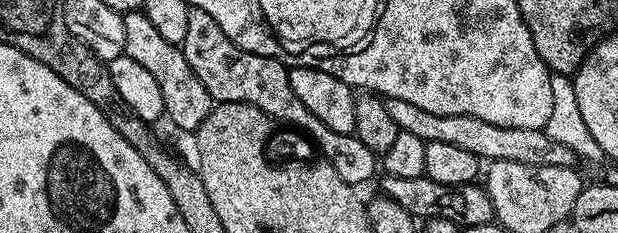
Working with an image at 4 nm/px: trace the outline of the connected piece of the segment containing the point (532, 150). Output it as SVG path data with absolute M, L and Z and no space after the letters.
M388 97L385 102L396 127L409 135L417 135L417 139L422 141L453 143L453 147L465 147L465 151L473 151L475 157L486 159L488 162L512 161L545 167L573 165L571 149L565 147L565 143L557 143L557 139L553 139L544 130L529 127L497 127L493 123L485 123L483 119L465 115L433 115L433 111L413 107L413 103L405 103L405 99Z

